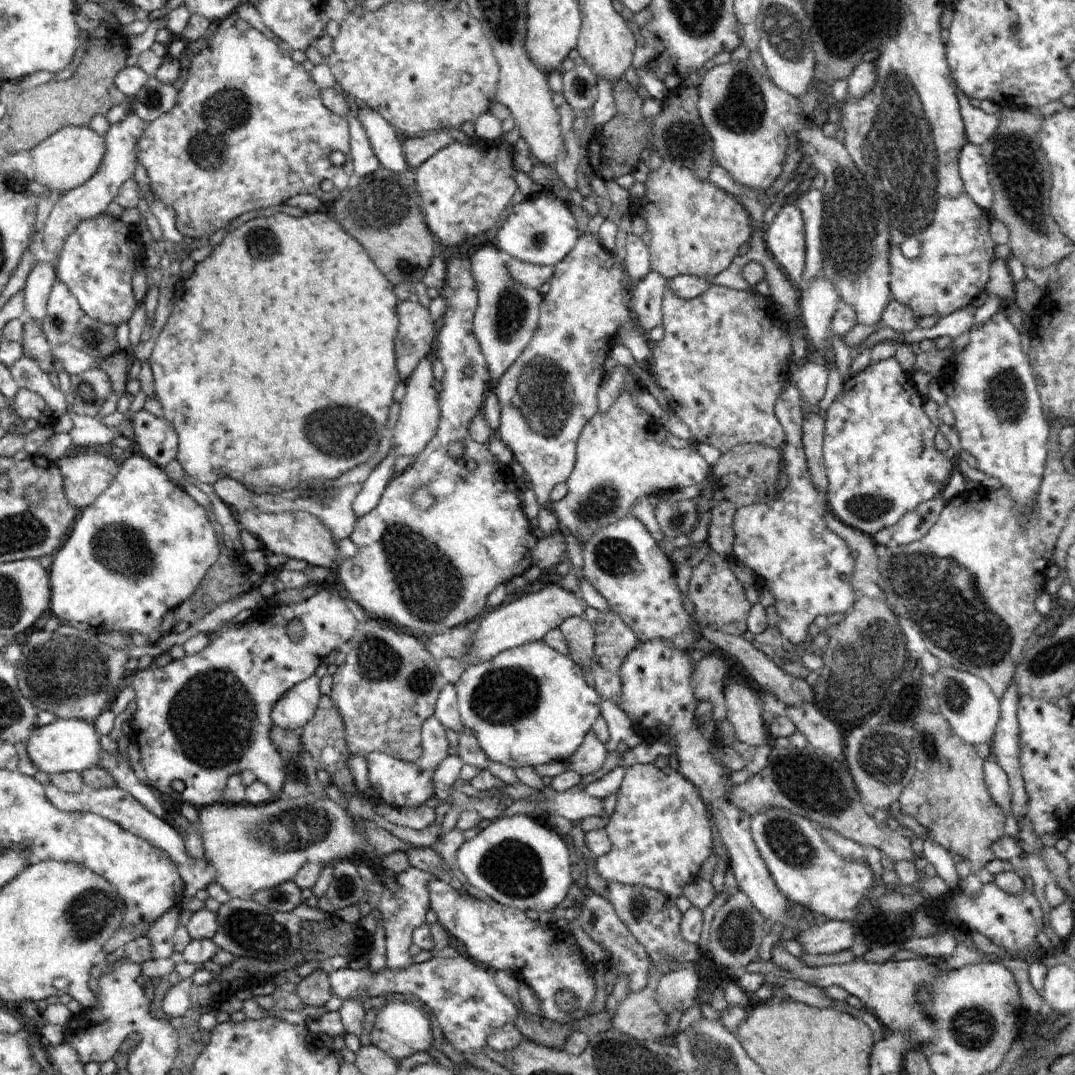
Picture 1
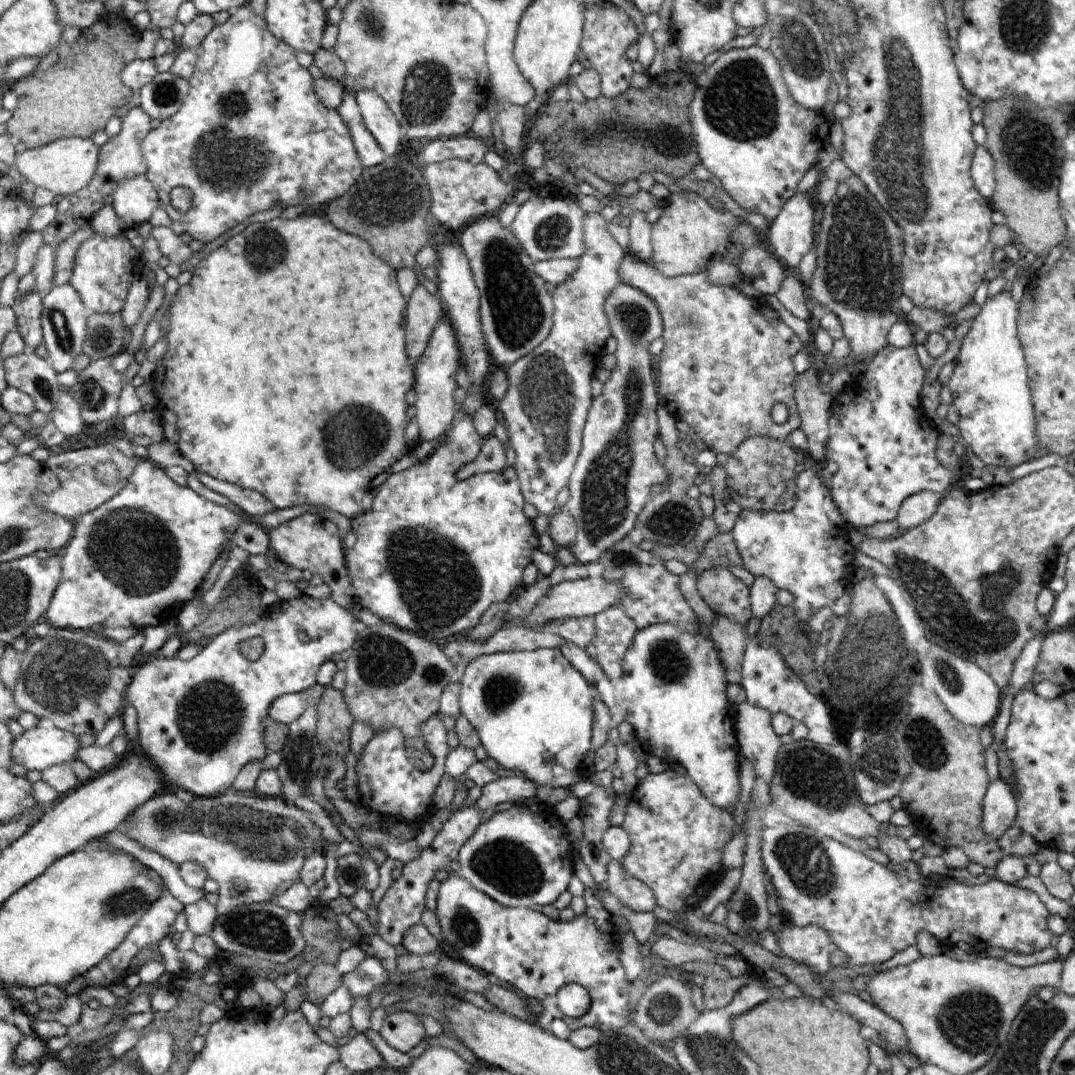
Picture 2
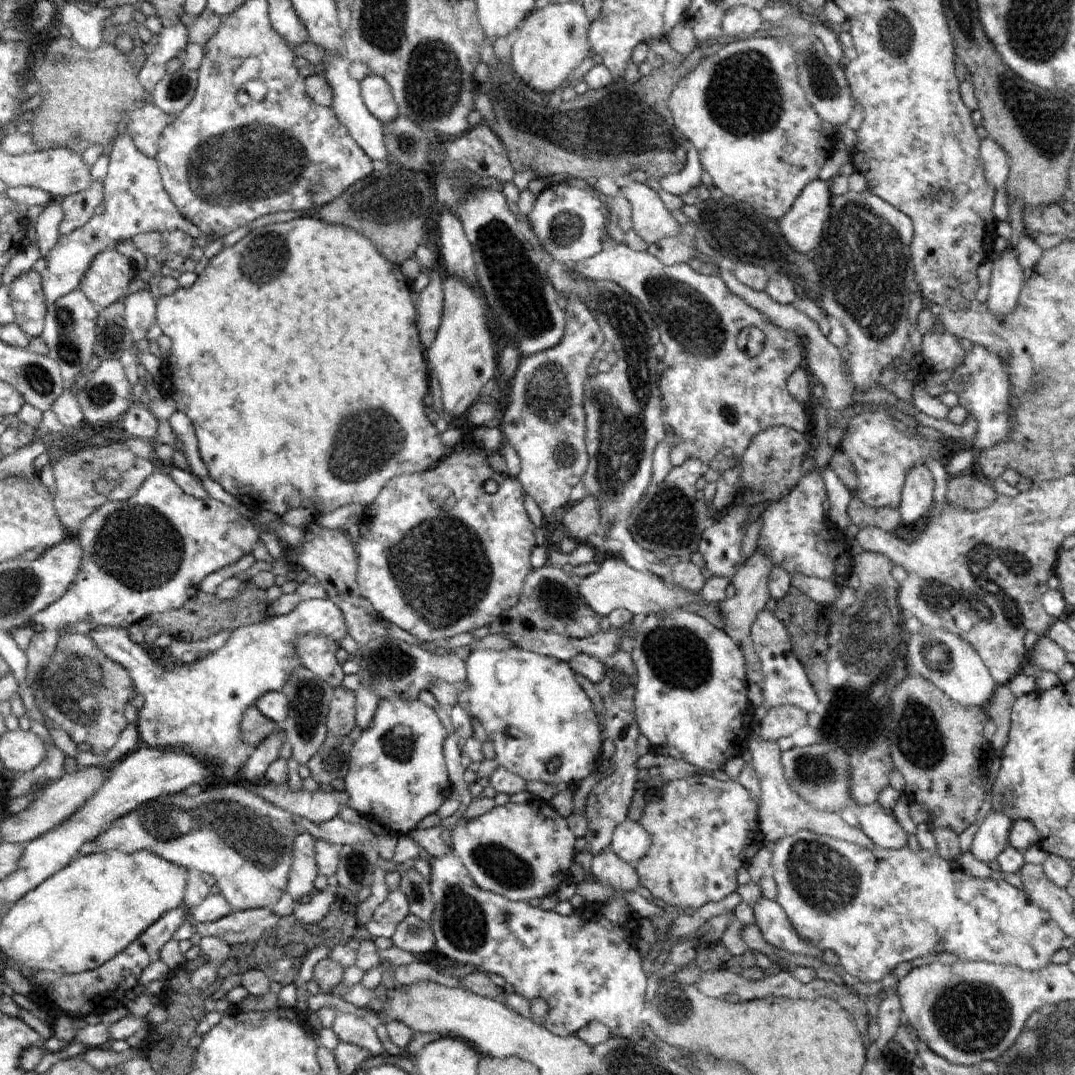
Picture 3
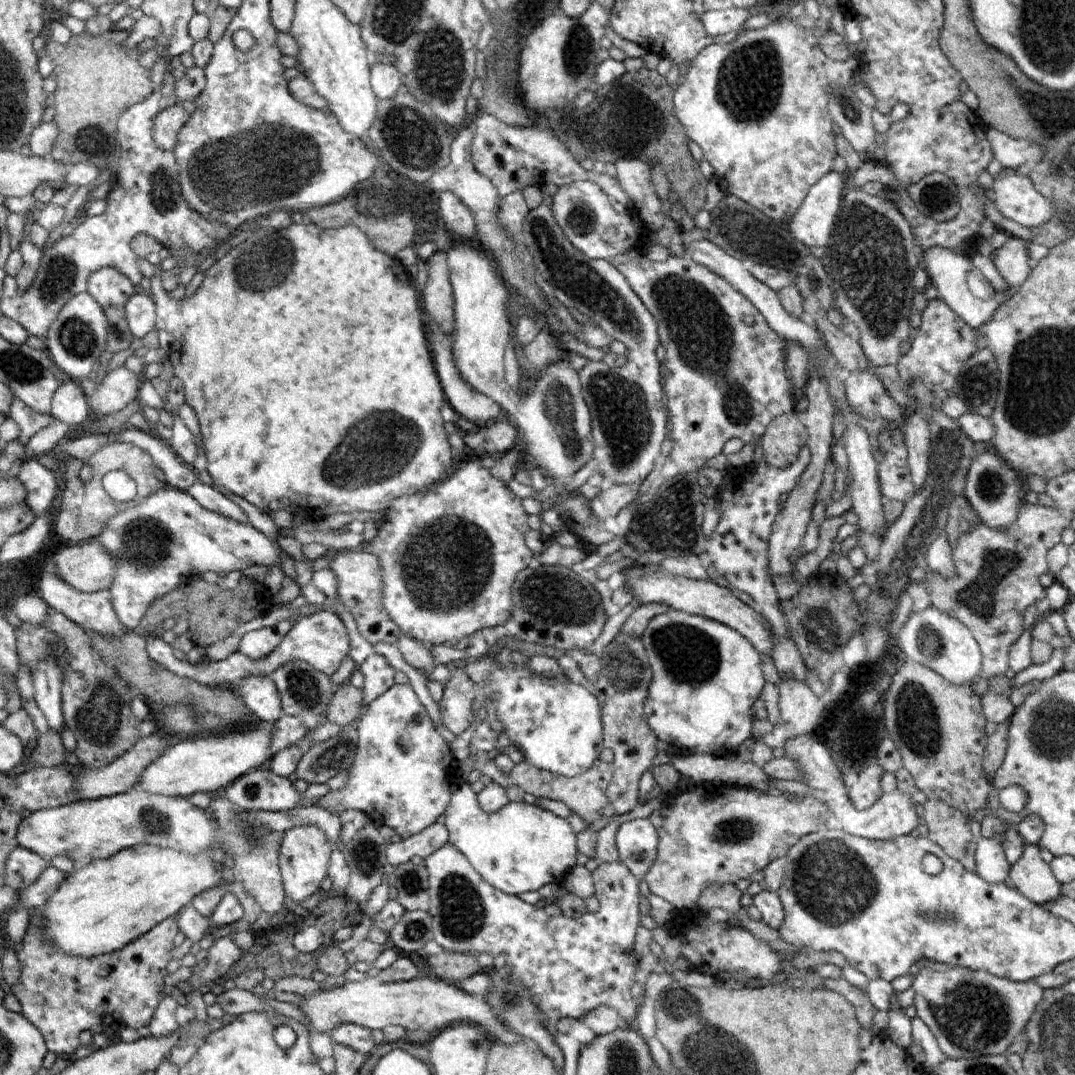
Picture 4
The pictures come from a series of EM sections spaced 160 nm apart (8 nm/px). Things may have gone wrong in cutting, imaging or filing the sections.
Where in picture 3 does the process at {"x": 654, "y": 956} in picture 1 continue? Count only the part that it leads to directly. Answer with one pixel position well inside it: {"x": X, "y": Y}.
{"x": 608, "y": 870}

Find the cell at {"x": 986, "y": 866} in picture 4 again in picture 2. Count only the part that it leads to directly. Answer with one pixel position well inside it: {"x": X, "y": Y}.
{"x": 999, "y": 811}

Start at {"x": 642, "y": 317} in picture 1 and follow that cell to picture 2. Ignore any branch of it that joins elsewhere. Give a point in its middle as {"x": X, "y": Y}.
{"x": 610, "y": 485}

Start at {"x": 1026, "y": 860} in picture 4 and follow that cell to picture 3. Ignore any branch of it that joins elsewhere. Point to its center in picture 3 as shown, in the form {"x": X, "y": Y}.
{"x": 1037, "y": 887}

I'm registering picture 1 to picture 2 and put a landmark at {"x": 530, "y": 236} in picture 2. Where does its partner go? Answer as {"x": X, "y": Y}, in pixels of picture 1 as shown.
{"x": 530, "y": 236}

